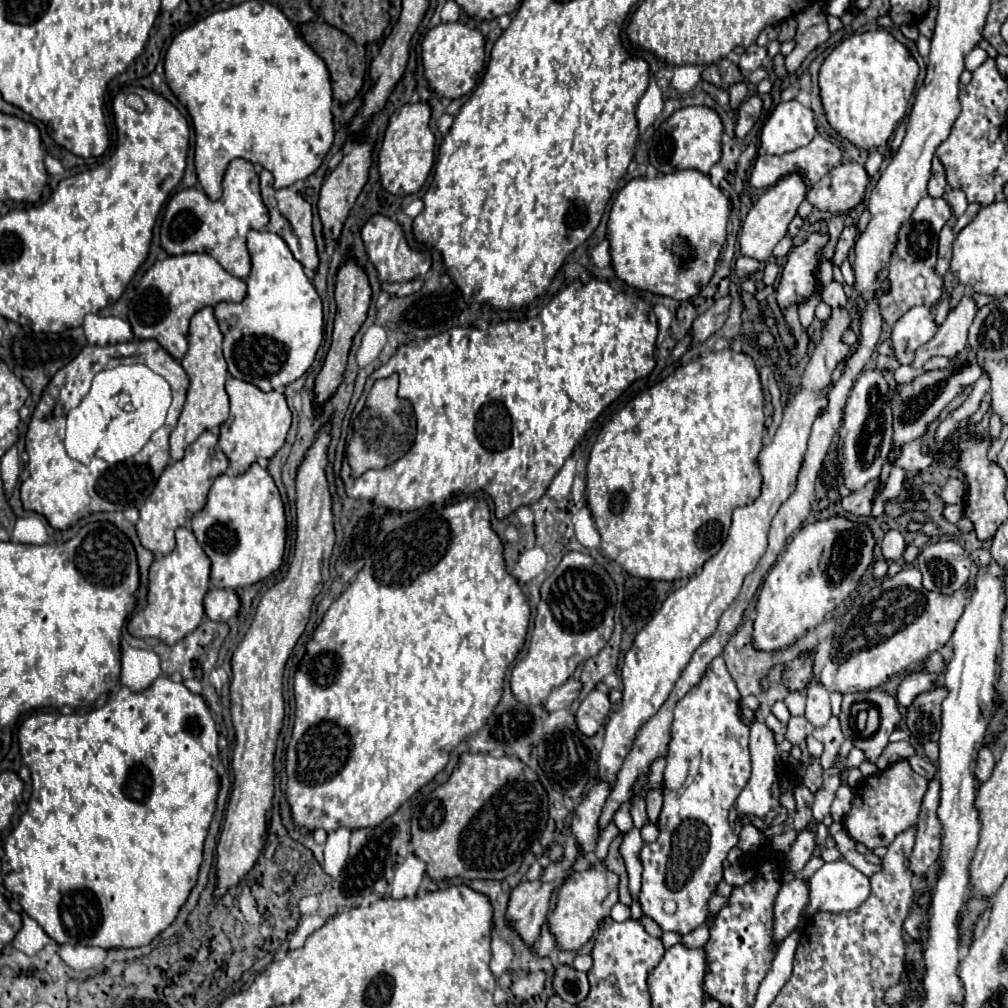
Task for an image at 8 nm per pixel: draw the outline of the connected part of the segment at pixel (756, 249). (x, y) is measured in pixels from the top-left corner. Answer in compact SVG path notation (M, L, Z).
M788 174L782 180L778 180L772 188L768 188L754 202L754 206L750 208L742 224L742 230L738 236L742 256L750 256L750 258L756 258L758 262L766 262L772 256L772 248L786 236L786 228L790 220L796 216L796 210L804 198L806 198L806 184L800 174Z

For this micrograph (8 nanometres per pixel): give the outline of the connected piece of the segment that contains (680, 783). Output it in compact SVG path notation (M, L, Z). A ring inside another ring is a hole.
M722 654L708 664L700 684L692 688L674 708L672 722L672 740L668 742L668 764L664 770L664 806L656 820L658 838L650 844L644 844L640 850L642 862L642 890L638 902L642 906L644 916L652 918L664 932L690 934L704 922L712 926L714 916L708 918L708 898L716 892L718 882L722 880L722 860L736 846L738 838L734 836L728 824L728 810L734 806L738 794L746 786L750 778L750 754L748 754L748 726L740 720L740 694L736 684L726 670ZM666 900L674 900L678 904L674 914L666 914L662 904Z

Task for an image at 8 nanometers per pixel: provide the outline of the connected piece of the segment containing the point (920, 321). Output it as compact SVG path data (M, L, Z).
M926 306L910 308L894 326L892 326L892 348L894 358L900 364L910 366L914 360L914 352L918 346L926 344L938 326L934 324L932 310Z

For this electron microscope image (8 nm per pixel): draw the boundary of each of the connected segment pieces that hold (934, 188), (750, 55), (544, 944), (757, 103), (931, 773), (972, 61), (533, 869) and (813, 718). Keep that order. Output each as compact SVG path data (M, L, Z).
M934 156L934 160L932 160L932 178L928 182L928 194L932 198L940 198L944 194L944 188L946 188L944 168L942 168L942 162L938 160L938 156Z
M752 44L746 48L746 52L740 56L740 70L744 72L752 72L756 68L762 66L762 60L766 58L766 48L764 46L758 46L758 44Z
M544 923L541 928L540 938L536 946L536 953L539 957L548 957L551 952L556 950L556 941L550 933L548 923Z
M750 96L740 104L738 120L736 120L736 128L734 128L736 138L744 138L750 132L750 128L758 120L760 112L762 112L762 100L758 96Z
M912 756L912 758L908 758L908 762L910 762L912 770L916 770L920 776L924 776L924 778L928 778L928 780L932 780L932 778L936 776L936 766L934 766L932 762L928 762L926 758Z
M976 46L976 48L966 56L966 70L974 72L974 70L976 70L976 68L986 60L986 58L988 58L988 54L986 54L982 48Z
M540 856L540 858L528 868L528 872L526 872L526 880L538 880L548 864L550 864L550 858L548 858L548 856Z
M812 682L806 690L808 700L806 700L806 718L812 726L820 728L828 722L828 718L832 716L830 712L830 698L828 698L828 690L822 684Z

